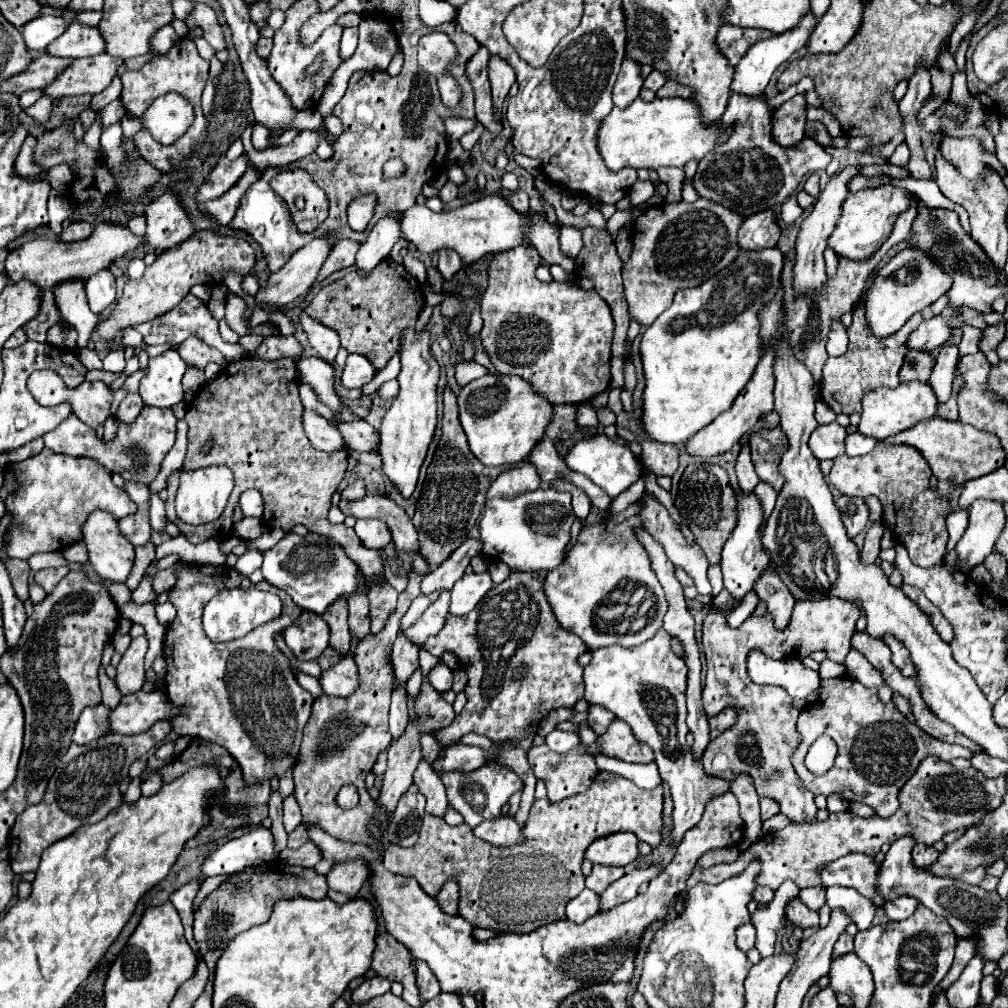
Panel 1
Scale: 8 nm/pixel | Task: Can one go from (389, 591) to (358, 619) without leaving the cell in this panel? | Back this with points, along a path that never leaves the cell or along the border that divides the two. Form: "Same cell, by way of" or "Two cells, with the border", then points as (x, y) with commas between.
Two cells, with the border (366, 593), (368, 595), (368, 599), (370, 602), (370, 633)

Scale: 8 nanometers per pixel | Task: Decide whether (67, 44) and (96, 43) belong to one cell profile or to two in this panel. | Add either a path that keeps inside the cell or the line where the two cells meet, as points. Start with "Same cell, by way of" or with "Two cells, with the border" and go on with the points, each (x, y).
Same cell, by way of (81, 47)

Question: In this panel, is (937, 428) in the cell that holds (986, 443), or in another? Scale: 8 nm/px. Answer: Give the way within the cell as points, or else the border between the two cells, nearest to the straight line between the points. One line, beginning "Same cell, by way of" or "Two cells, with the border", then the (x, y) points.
Same cell, by way of (977, 446)

